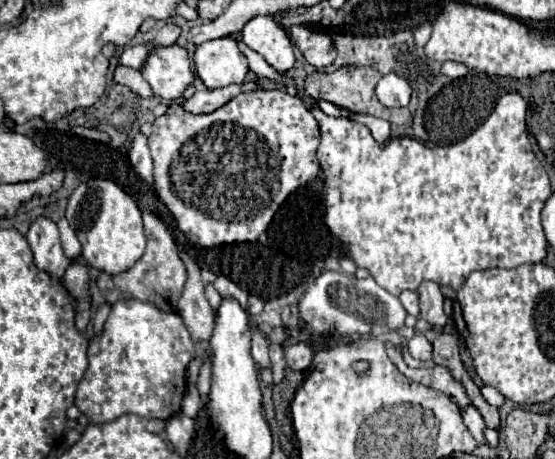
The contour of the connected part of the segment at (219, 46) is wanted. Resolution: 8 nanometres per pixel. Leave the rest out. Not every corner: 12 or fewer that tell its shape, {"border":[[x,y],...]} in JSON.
{"border":[[234,37],[197,47],[196,74],[208,89],[246,81]]}

